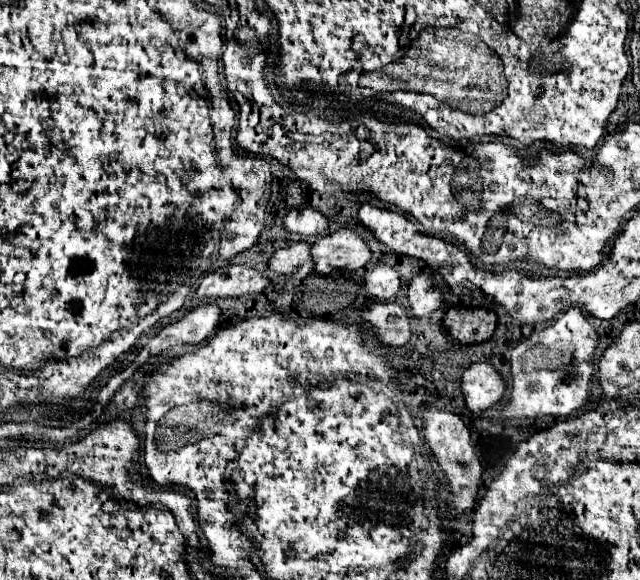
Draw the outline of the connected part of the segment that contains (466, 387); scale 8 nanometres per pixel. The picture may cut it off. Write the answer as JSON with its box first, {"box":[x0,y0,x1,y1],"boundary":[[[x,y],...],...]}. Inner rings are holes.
{"box":[461,362,507,414],"boundary":[[[487,362],[471,364],[463,372],[461,384],[463,384],[461,388],[463,388],[467,408],[475,414],[485,412],[487,408],[501,402],[507,390],[507,384],[501,372],[493,364],[487,364]]]}

